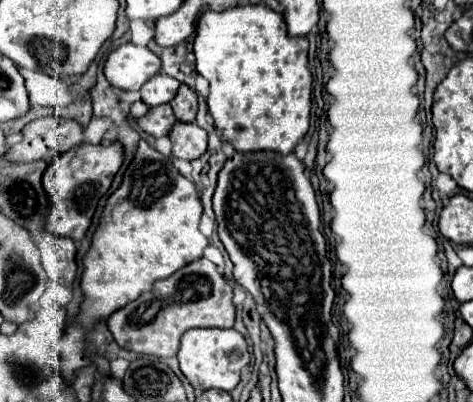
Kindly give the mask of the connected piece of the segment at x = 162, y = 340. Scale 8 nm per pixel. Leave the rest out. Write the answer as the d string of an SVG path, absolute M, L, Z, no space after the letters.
M197 259L175 271L171 277L157 281L153 289L143 293L137 301L117 309L107 319L107 325L123 349L155 357L175 357L179 339L187 329L233 327L235 305L231 303L231 295L233 289L229 285L227 293L227 281L219 275L217 267L209 259Z

